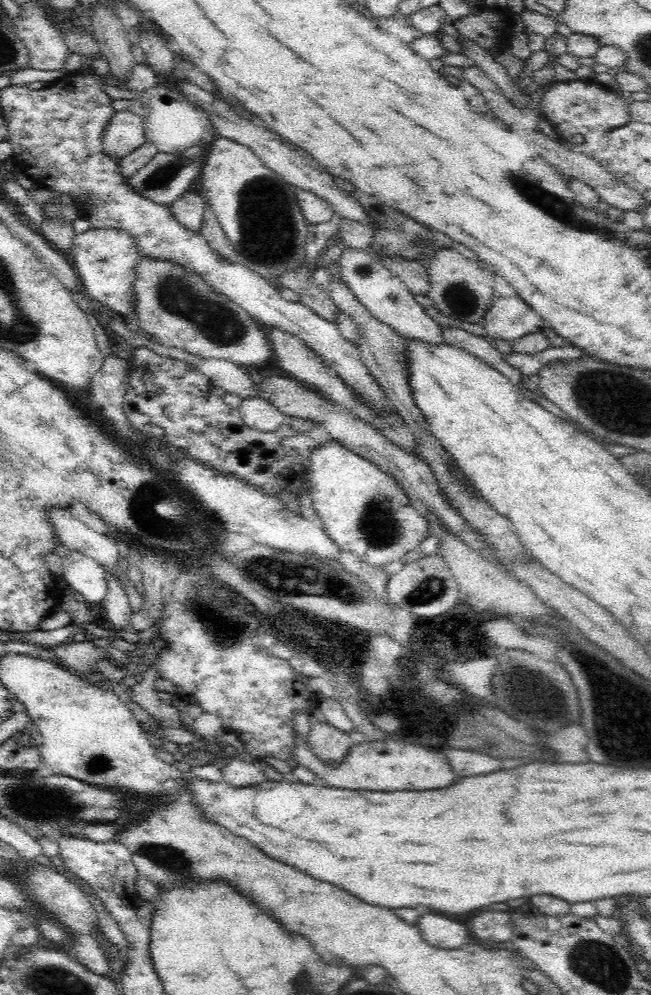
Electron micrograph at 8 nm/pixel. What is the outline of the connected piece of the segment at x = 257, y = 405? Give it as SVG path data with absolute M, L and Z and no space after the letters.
M259 397L244 399L238 410L243 421L254 430L274 432L285 424L285 414L268 403L266 399Z

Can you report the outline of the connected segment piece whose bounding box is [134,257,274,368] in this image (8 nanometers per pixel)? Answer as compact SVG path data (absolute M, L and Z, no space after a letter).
M144 257L135 268L139 330L163 346L196 354L199 358L228 360L255 368L273 360L273 352L262 328L242 307L217 293L200 274L164 259Z

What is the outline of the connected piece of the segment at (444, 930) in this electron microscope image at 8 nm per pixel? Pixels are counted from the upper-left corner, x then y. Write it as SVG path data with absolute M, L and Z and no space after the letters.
M436 914L421 916L416 926L428 945L440 949L455 950L466 945L470 940L468 928L464 924L444 916L436 916Z

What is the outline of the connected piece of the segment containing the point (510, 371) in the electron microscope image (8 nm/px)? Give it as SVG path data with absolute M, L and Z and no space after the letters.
M448 326L441 328L442 336L447 344L472 354L475 358L486 362L486 365L492 366L504 374L512 383L522 386L522 373L506 362L505 356L492 346L492 342L487 342L482 335L470 334L470 332L460 330L460 328Z

